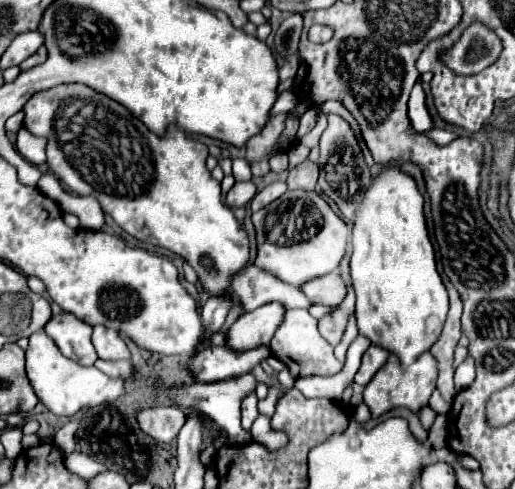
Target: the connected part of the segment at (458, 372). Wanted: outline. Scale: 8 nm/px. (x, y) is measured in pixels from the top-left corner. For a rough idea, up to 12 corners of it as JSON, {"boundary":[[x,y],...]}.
{"boundary":[[468,356],[454,372],[457,392],[474,382],[474,358]]}

